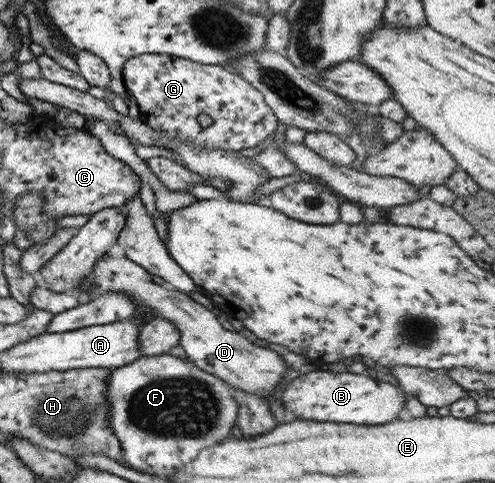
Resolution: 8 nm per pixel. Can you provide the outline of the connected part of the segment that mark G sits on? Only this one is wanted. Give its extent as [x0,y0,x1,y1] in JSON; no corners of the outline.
[121,53,277,151]

